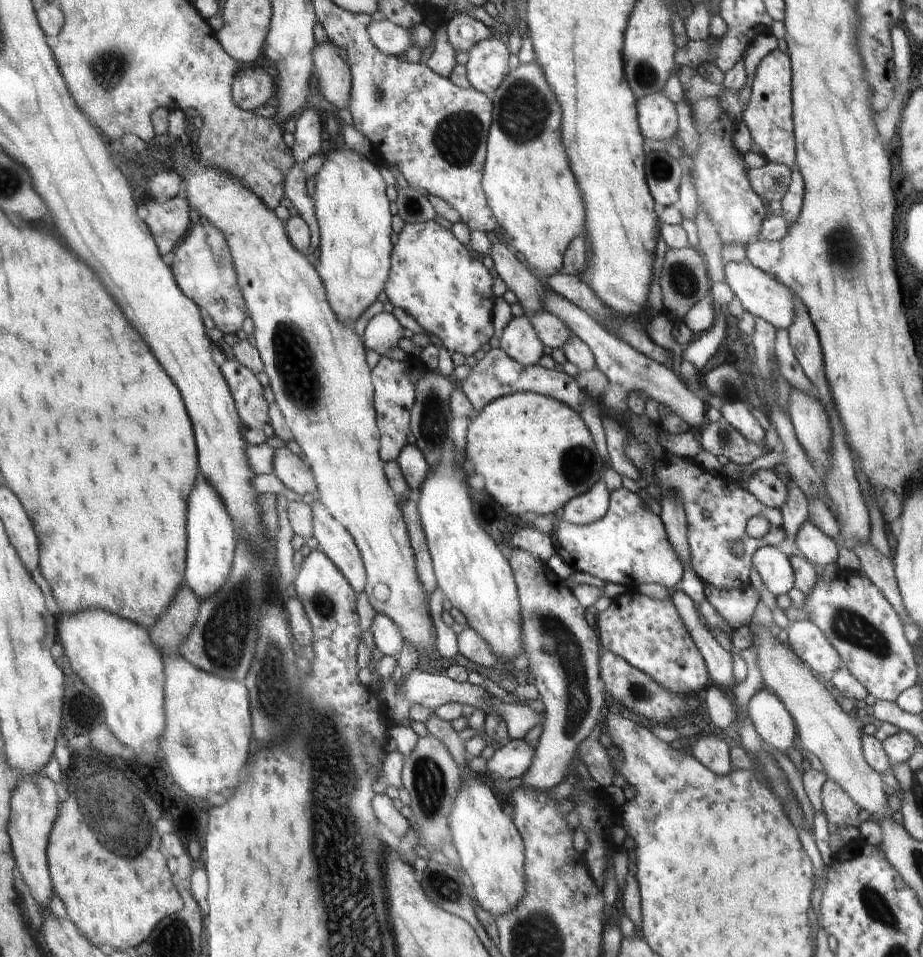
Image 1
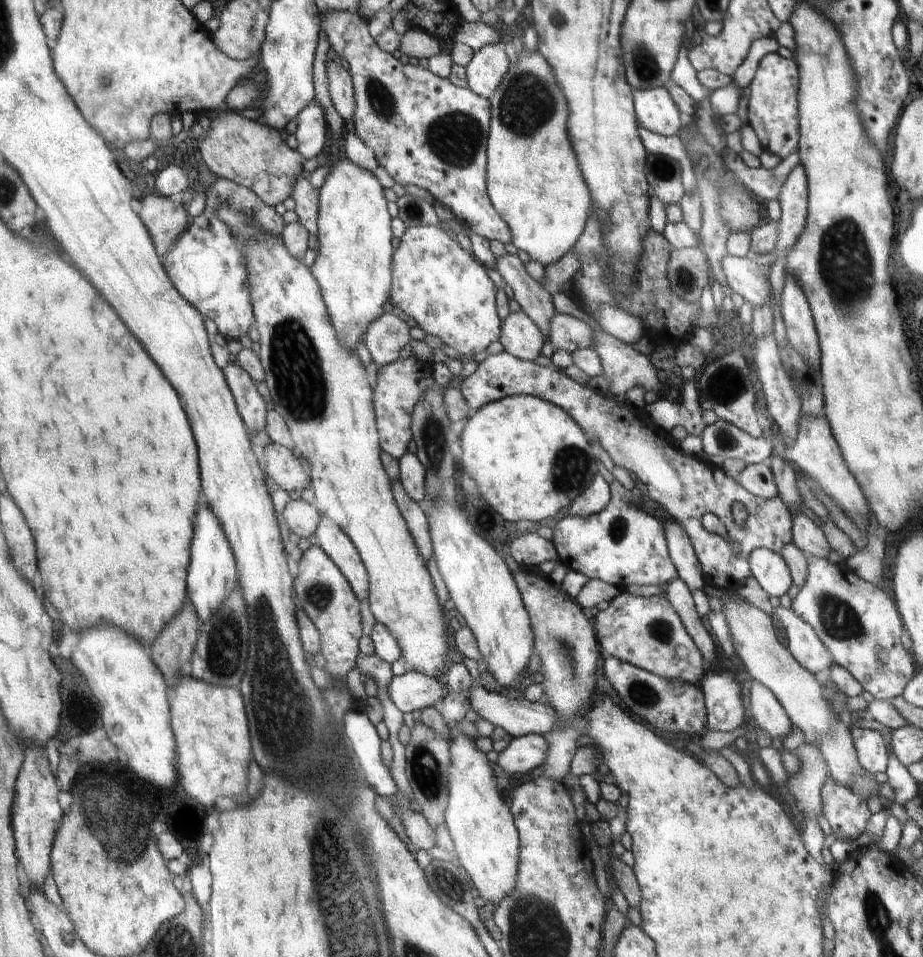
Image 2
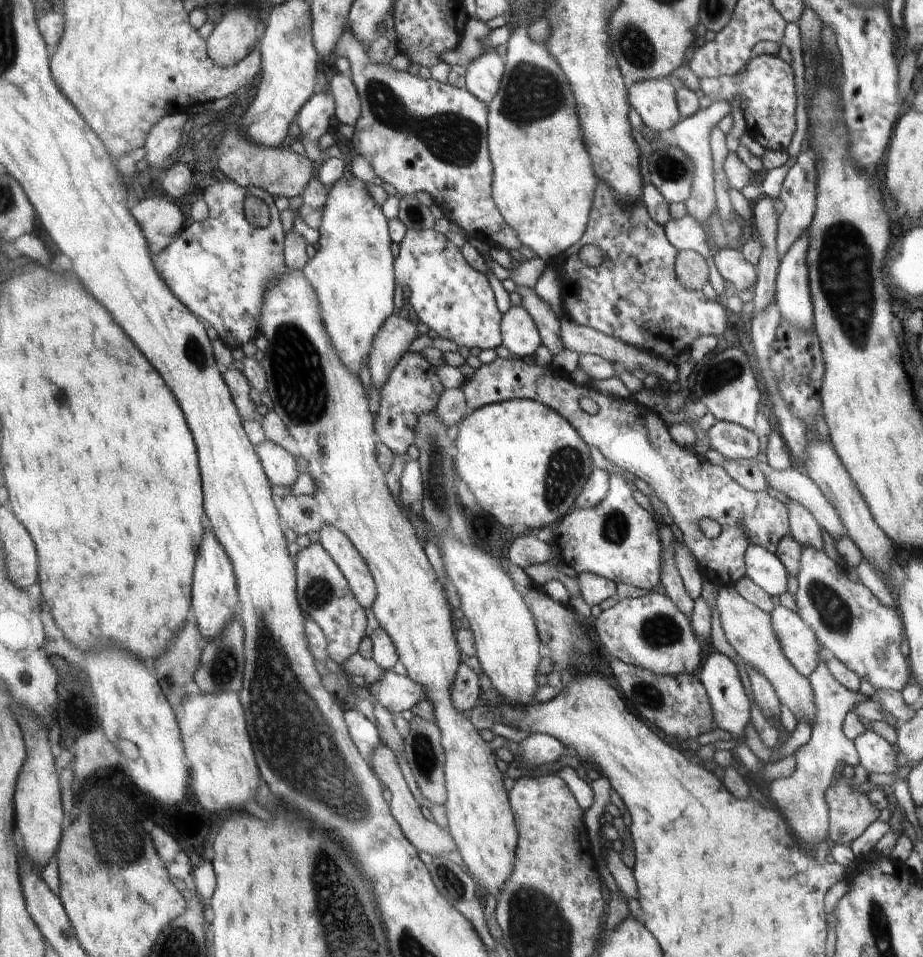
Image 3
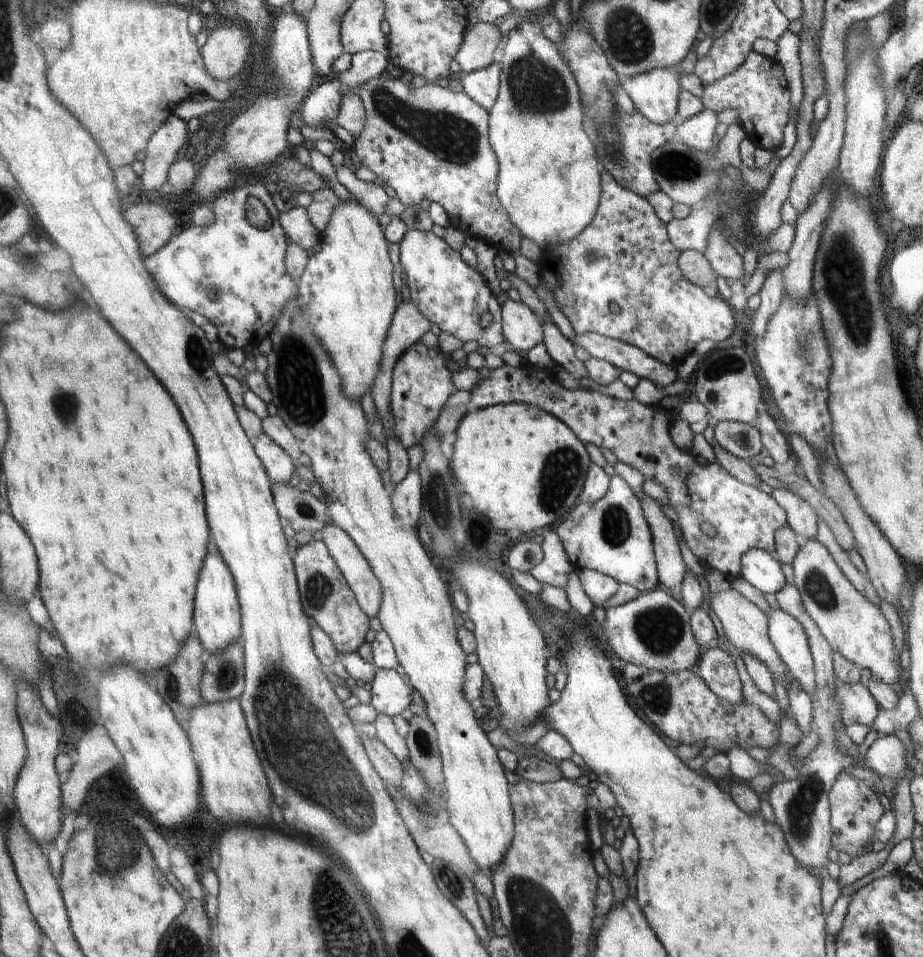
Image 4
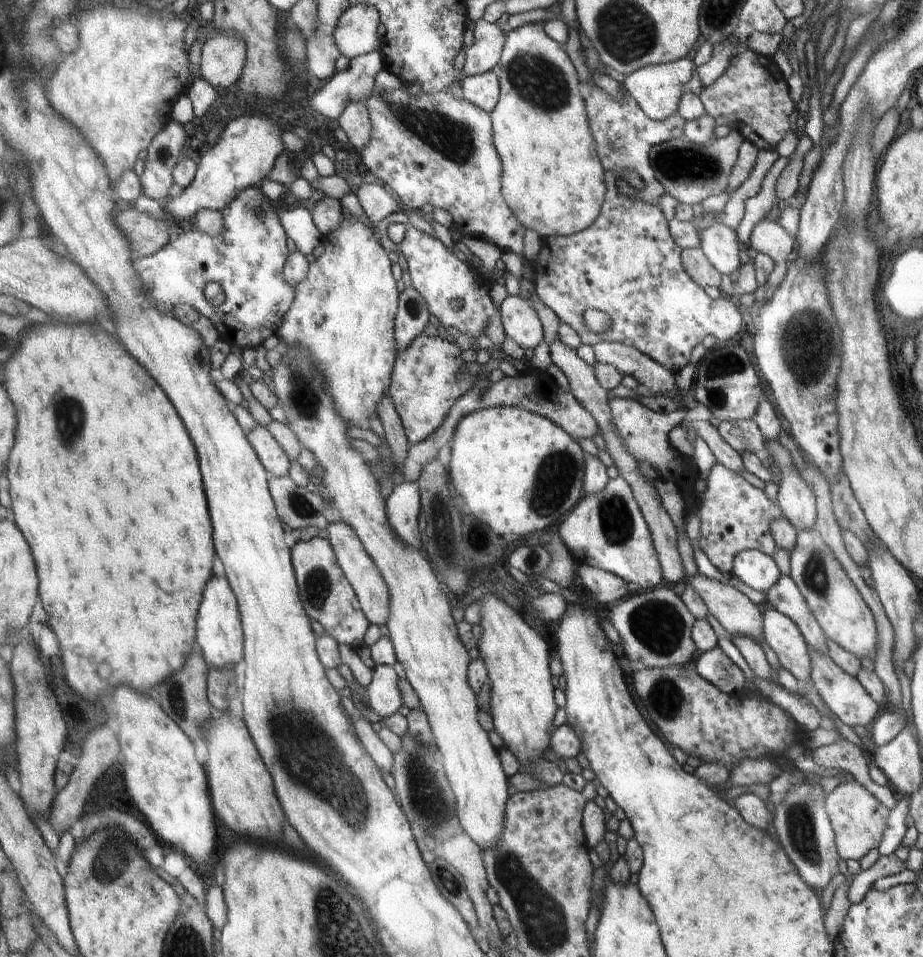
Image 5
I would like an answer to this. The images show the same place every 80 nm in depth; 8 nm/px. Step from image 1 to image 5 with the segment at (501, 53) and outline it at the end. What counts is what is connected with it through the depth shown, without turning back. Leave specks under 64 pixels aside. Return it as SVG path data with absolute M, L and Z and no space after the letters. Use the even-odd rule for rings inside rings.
M491 71L464 77L460 83L464 99L490 114L500 102L500 79Z

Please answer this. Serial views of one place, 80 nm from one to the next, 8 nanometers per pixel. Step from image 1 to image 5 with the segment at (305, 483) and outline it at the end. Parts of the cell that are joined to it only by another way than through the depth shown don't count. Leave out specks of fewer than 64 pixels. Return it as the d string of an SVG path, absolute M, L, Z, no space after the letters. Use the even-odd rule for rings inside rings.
M257 425L249 434L249 441L253 443L253 449L265 463L266 470L274 477L288 475L291 460L280 446L280 443L270 434L270 431L262 425Z

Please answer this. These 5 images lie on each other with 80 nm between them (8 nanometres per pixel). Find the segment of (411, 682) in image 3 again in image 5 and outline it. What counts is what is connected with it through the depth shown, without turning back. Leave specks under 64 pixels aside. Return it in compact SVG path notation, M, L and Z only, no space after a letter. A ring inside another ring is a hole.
M392 665L376 666L372 682L365 689L368 698L365 705L381 716L382 720L395 716L403 705L399 678Z

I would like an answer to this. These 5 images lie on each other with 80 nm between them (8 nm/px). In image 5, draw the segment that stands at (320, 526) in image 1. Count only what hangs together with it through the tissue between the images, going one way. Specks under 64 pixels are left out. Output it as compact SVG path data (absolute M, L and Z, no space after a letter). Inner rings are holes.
M344 521L341 523L330 523L326 530L328 530L328 540L331 542L337 555L337 561L340 563L345 577L349 579L350 584L353 586L362 609L365 610L370 622L376 625L386 625L391 614L391 594L385 578L374 562L374 558L367 553L355 530L348 523Z

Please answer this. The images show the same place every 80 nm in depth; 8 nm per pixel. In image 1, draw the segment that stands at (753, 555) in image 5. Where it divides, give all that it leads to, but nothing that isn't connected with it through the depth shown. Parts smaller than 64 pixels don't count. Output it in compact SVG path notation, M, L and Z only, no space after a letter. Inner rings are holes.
M766 544L758 549L753 563L763 587L774 596L786 594L794 587L796 576L792 563L775 545Z

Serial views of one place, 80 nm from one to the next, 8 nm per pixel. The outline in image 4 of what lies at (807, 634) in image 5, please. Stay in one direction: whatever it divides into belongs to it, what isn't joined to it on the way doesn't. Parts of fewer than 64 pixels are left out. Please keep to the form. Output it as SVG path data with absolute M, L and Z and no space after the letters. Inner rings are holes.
M786 582L786 586L780 590L778 593L774 593L776 600L778 601L779 608L783 611L794 615L794 618L801 622L801 625L805 627L808 634L810 648L813 653L813 661L816 663L816 681L817 685L815 691L810 697L812 698L811 703L813 704L811 721L811 730L818 734L820 737L820 744L816 750L808 756L809 762L802 768L798 768L799 774L795 780L784 780L782 784L774 784L771 788L771 792L768 794L768 802L772 806L775 814L776 824L783 830L785 834L785 841L789 844L792 854L800 860L803 867L808 868L810 872L814 875L820 875L820 871L827 868L828 862L828 852L830 852L831 846L831 816L829 811L829 792L832 788L833 782L837 779L838 774L840 774L844 768L848 766L856 766L856 762L848 757L842 756L837 752L836 749L836 732L834 729L834 722L841 723L841 718L839 715L839 704L837 697L835 696L835 678L833 672L833 652L825 636L820 632L818 625L815 620L810 618L810 615L806 612L800 591L796 588L796 585L789 584Z

